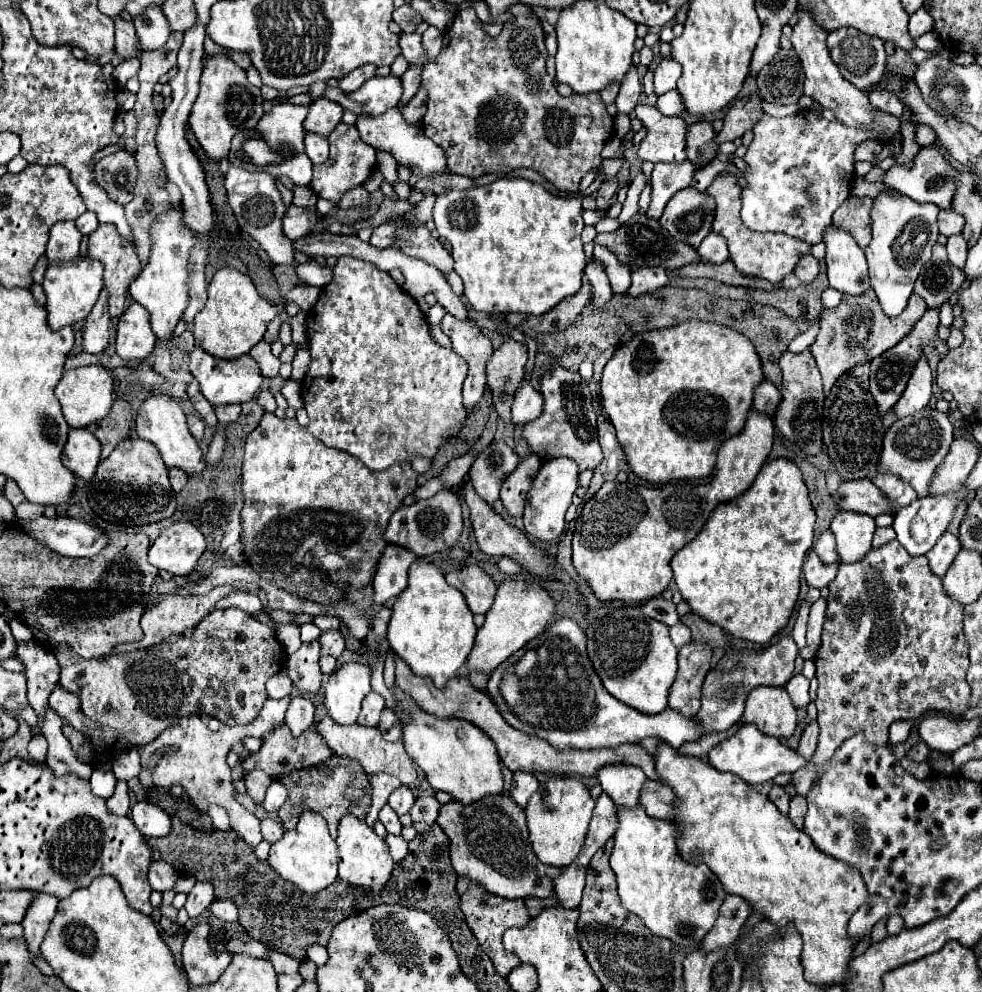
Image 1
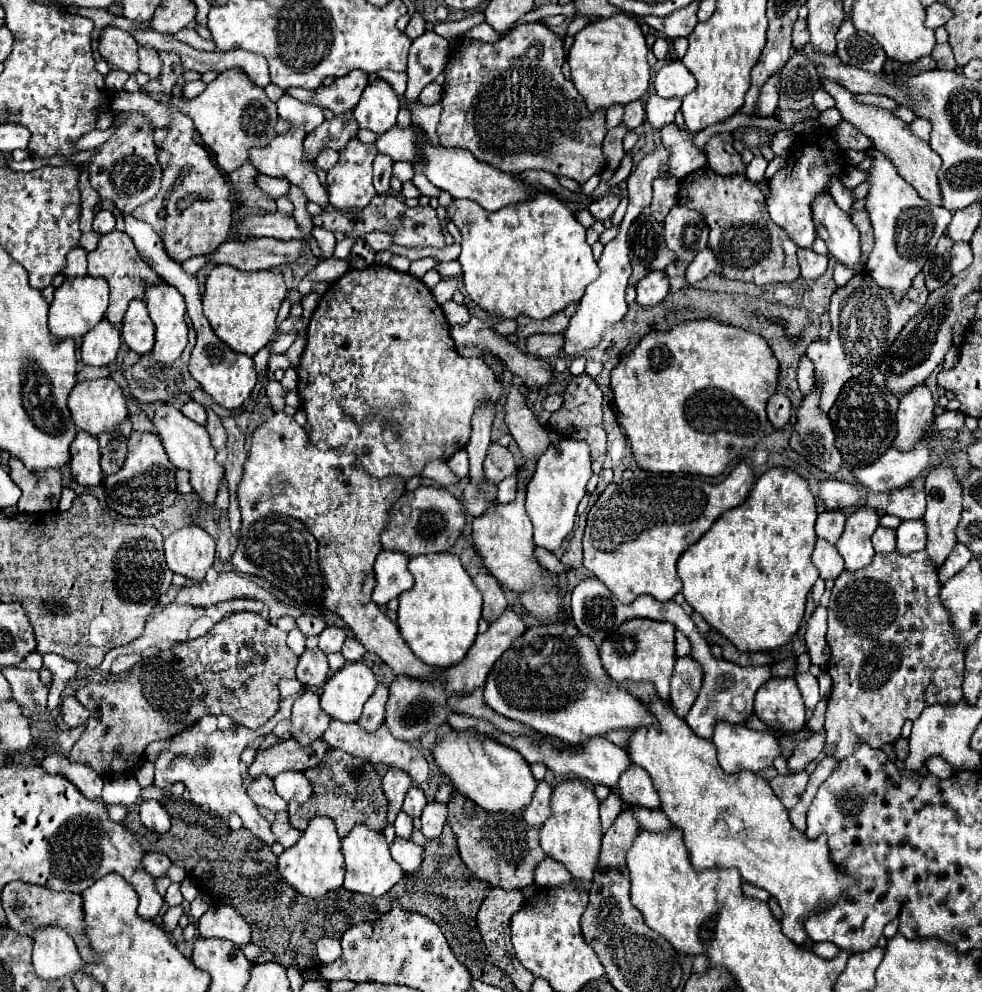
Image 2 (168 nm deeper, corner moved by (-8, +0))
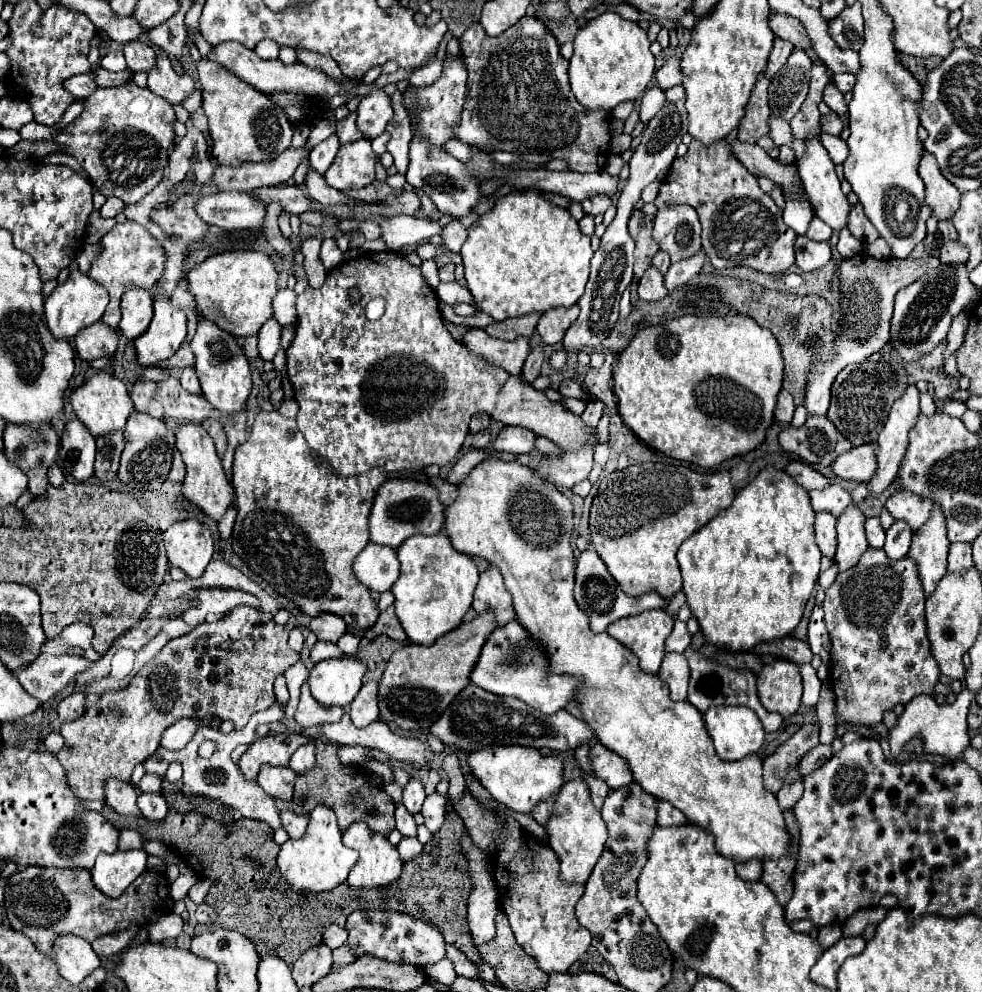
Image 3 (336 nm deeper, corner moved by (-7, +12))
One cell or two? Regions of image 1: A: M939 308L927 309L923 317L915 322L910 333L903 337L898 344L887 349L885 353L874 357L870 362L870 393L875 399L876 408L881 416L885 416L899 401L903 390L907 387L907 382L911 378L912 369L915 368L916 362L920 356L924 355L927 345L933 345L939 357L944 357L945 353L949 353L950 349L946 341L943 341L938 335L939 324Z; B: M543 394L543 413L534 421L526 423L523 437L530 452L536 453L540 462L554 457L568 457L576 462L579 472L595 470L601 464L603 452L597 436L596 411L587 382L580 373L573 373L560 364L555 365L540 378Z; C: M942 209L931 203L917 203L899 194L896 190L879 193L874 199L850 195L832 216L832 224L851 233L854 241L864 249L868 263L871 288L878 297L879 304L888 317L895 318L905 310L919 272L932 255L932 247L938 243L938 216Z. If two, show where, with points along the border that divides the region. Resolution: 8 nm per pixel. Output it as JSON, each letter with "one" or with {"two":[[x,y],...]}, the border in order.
{"A":"one","B":"one","C":{"two":[[872,200],[870,216],[871,237],[864,250]]}}

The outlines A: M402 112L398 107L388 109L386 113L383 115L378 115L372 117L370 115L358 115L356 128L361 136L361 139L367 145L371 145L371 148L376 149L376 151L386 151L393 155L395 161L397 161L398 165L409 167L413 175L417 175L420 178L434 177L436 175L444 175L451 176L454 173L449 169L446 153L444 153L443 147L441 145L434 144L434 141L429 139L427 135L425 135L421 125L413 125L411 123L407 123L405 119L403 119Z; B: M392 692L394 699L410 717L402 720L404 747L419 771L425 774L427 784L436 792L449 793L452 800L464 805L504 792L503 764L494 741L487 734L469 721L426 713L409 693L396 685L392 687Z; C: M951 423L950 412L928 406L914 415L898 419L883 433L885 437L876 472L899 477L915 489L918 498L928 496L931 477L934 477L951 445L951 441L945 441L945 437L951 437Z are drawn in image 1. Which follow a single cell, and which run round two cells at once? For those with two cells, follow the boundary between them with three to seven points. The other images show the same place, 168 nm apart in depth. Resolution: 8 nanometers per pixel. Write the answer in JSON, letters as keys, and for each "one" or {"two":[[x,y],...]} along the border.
{"A":"one","B":"one","C":"one"}

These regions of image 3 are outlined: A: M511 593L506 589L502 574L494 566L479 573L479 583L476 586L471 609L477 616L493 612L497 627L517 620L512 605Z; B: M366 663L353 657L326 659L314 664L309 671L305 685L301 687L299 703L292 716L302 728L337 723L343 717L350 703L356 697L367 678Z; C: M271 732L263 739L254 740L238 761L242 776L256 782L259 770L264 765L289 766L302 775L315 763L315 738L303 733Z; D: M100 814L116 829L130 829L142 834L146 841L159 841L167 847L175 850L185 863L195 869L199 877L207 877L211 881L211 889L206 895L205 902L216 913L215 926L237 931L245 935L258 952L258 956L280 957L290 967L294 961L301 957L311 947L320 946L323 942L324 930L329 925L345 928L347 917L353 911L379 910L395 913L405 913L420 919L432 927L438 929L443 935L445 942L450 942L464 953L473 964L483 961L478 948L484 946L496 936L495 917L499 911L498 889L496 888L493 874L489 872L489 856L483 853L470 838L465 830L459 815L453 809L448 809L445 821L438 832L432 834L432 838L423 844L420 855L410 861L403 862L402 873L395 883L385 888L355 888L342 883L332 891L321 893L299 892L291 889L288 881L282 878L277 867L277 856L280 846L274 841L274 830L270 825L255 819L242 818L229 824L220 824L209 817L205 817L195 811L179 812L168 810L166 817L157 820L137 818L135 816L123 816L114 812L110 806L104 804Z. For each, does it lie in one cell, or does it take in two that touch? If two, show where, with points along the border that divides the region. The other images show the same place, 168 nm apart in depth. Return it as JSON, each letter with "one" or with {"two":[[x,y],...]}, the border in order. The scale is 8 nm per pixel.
{"A":"one","B":{"two":[[306,683],[309,693],[319,703],[346,708]]},"C":{"two":[[309,738],[291,755],[288,761],[289,765]]},"D":{"two":[[464,829],[460,837],[460,849],[470,879],[465,920],[473,945],[477,948]]}}

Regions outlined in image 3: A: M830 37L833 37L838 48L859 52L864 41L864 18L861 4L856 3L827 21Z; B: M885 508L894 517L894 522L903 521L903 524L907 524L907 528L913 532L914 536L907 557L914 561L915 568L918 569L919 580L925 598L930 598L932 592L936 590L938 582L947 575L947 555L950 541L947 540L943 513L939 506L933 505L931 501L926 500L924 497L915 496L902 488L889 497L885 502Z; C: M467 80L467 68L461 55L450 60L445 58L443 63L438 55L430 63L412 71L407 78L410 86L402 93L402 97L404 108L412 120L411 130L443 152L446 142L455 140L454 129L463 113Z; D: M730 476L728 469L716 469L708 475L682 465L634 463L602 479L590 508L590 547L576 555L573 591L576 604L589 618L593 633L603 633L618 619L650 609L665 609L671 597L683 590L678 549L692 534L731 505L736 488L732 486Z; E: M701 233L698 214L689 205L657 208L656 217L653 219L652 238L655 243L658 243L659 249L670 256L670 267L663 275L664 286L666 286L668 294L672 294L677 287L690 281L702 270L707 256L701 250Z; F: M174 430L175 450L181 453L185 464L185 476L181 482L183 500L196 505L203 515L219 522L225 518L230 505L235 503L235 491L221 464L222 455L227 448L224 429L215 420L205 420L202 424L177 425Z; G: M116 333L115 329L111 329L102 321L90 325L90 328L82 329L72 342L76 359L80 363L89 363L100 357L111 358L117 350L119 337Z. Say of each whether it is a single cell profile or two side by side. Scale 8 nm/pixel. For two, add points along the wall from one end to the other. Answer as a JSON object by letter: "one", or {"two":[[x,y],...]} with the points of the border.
{"A":"one","B":{"two":[[934,505],[931,508],[928,520],[915,535]]},"C":{"two":[[443,63],[439,75],[430,84],[410,86]]},"D":{"two":[[590,547],[597,552],[609,574],[627,594],[637,595],[654,591],[668,600]]},"E":{"two":[[700,250],[685,259],[671,263]]},"F":{"two":[[201,424],[213,442],[215,453],[220,458]]},"G":"one"}

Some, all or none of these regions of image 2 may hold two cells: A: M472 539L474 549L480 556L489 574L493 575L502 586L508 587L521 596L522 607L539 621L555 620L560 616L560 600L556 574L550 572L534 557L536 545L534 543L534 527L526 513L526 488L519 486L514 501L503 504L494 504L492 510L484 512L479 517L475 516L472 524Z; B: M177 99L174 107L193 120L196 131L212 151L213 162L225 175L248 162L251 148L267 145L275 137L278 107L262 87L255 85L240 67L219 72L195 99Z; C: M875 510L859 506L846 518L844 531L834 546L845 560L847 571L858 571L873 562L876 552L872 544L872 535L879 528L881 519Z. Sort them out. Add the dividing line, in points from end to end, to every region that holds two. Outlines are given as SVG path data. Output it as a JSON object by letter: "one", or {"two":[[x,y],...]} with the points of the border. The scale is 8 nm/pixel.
{"A":"one","B":"one","C":"one"}

